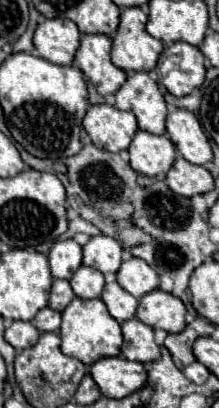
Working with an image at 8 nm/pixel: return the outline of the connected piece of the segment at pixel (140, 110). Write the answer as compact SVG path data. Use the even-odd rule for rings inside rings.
M145 71L129 73L123 87L115 93L115 107L131 111L137 117L139 129L153 135L165 133L167 107L155 79Z

